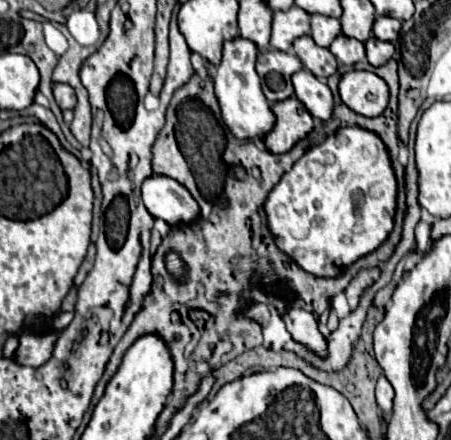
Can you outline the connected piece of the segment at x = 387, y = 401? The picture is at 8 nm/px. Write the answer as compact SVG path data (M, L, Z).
M380 376L378 384L376 384L376 404L382 410L382 420L388 420L388 416L390 416L392 398L394 398L394 390L392 390L390 382L384 376Z

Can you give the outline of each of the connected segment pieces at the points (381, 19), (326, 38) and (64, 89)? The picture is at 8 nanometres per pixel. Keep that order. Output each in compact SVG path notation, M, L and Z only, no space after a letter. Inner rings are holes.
M378 16L376 22L374 22L372 32L374 32L374 36L376 36L378 40L392 42L392 40L398 38L398 34L400 34L400 26L402 26L402 24L400 24L398 20L394 20L392 16Z
M314 14L312 16L312 32L310 36L314 38L314 42L318 46L328 48L332 44L332 40L340 34L340 20L338 18L330 18L330 16L322 16L322 14Z
M56 82L56 84L52 86L52 92L54 92L54 98L56 98L56 102L58 102L58 106L60 106L62 110L76 106L76 94L74 94L72 86L68 86L68 84L58 84L58 82Z

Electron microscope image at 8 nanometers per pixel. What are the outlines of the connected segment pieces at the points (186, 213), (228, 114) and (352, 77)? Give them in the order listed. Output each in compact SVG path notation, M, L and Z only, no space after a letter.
M148 176L142 184L142 200L154 218L162 218L164 222L168 222L172 226L178 222L192 222L200 212L196 200L190 196L190 192L168 176Z
M242 36L226 40L222 62L214 78L216 96L222 108L222 120L236 138L262 138L274 126L274 114L268 106L268 100L262 94L260 78L254 70L256 56L258 56L258 46L252 40L246 40Z
M364 70L346 72L338 82L338 92L342 102L362 116L378 116L388 104L386 82Z

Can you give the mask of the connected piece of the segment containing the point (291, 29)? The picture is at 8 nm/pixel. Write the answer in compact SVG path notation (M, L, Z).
M292 6L284 12L274 12L270 46L282 52L292 48L292 42L310 32L310 14L298 6Z

